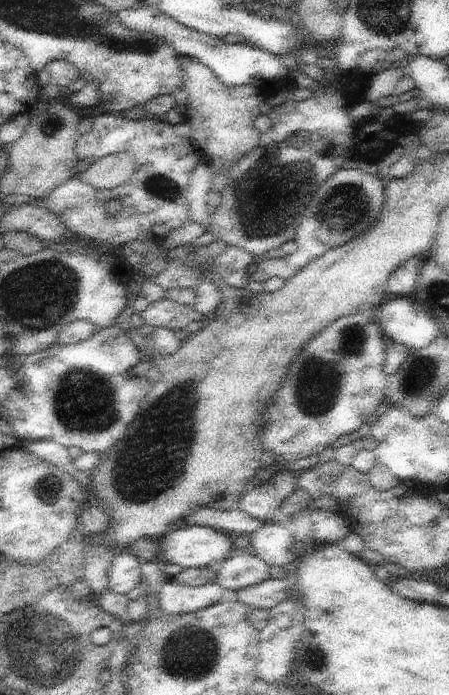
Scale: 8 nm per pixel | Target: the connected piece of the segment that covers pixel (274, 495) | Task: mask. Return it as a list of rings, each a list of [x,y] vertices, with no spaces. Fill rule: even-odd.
[[[283,468],[264,484],[247,491],[239,508],[256,520],[270,522],[282,502],[298,490],[299,475],[300,472],[290,472]]]

